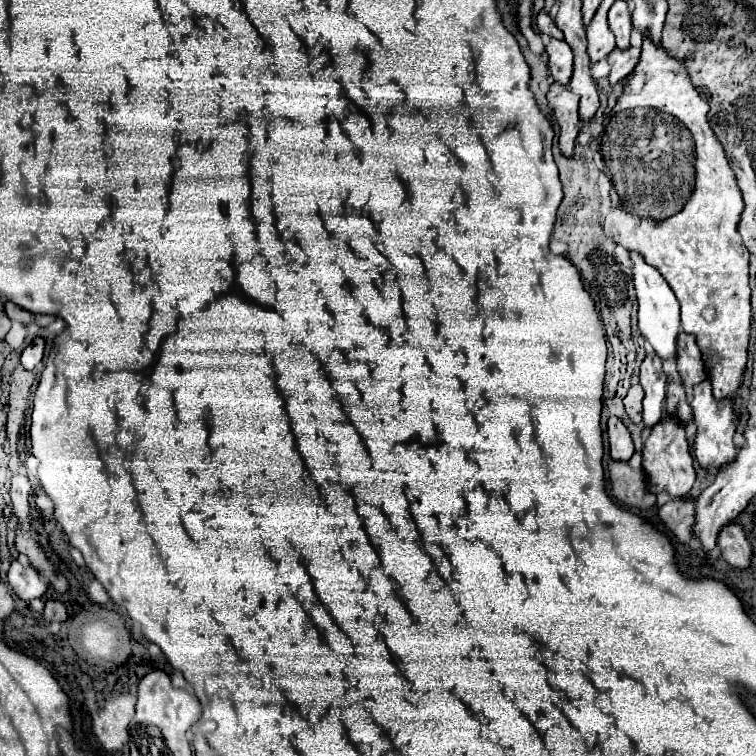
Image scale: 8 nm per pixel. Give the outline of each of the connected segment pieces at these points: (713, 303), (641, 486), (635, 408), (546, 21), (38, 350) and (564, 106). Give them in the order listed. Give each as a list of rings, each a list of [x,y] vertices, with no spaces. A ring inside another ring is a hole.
[[[643,35],[639,63],[633,75],[625,81],[623,95],[617,99],[615,107],[617,111],[633,111],[633,107],[641,107],[641,111],[665,111],[665,115],[673,115],[673,119],[689,131],[689,139],[693,139],[693,147],[697,147],[697,159],[693,159],[693,167],[697,167],[697,183],[693,183],[689,203],[685,203],[677,215],[669,215],[669,219],[641,219],[641,215],[629,215],[621,203],[613,203],[613,209],[605,219],[605,229],[617,233],[619,245],[639,251],[649,265],[659,269],[681,303],[681,329],[697,337],[711,379],[693,387],[691,409],[697,423],[695,457],[701,467],[719,469],[737,455],[733,435],[739,413],[731,399],[737,397],[735,391],[745,371],[751,325],[751,289],[747,285],[749,253],[737,231],[743,197],[723,145],[707,121],[709,105],[693,87],[685,63],[671,57],[661,45],[653,43],[649,35]]]
[[[611,461],[607,469],[617,501],[637,509],[649,509],[655,505],[655,493],[647,489],[647,477],[643,471],[635,471],[625,461]]]
[[[633,385],[627,393],[627,397],[623,399],[625,403],[625,411],[629,415],[629,419],[635,423],[635,425],[641,425],[643,419],[641,419],[641,401],[643,401],[643,389],[641,385]]]
[[[541,11],[541,13],[537,15],[537,27],[539,27],[541,33],[547,33],[547,35],[551,35],[551,37],[555,37],[555,39],[563,39],[561,31],[557,29],[555,21],[549,17],[547,11]]]
[[[37,337],[29,347],[25,347],[25,351],[21,353],[21,363],[25,369],[33,369],[41,359],[43,359],[43,351],[45,351],[45,339]]]
[[[553,83],[551,89],[549,89],[549,93],[547,93],[547,99],[549,99],[551,107],[553,107],[555,121],[561,127],[561,133],[559,133],[561,153],[565,157],[571,157],[573,155],[575,137],[579,133],[579,115],[577,115],[579,99],[577,99],[577,93],[569,91],[567,85]]]

